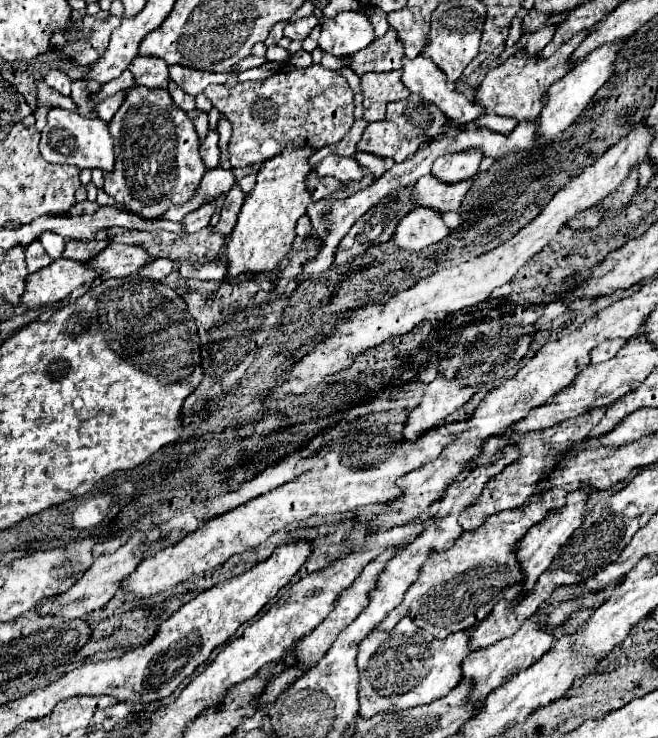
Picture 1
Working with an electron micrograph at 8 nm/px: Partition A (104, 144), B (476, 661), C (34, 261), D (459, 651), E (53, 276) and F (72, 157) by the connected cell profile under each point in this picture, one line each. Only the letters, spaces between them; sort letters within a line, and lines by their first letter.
A F
B
C
D
E

